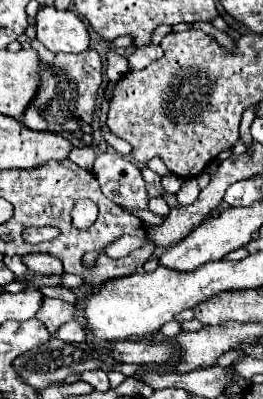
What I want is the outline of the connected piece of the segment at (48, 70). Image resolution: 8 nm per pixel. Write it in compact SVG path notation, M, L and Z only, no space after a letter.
M31 40L31 46L39 52L43 70L37 98L23 114L23 124L31 130L47 132L79 132L85 124L93 122L97 90L103 80L103 64L95 50L81 54L53 54L39 40Z

